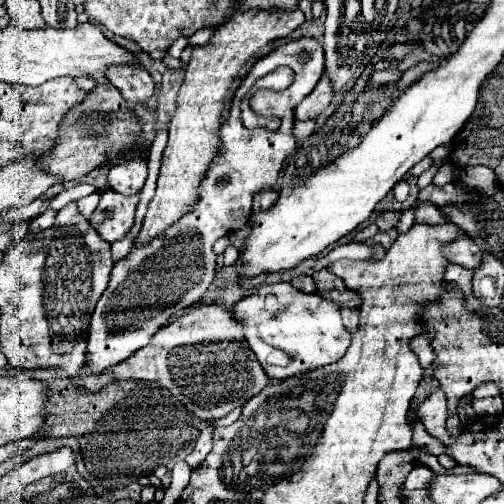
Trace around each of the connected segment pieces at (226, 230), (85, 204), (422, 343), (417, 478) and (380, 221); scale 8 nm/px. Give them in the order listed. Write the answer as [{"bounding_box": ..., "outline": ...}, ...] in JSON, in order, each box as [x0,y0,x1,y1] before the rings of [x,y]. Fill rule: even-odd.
[{"bounding_box":[84,37,324,375],"outline":[[[312,37],[290,41],[258,59],[250,73],[244,77],[244,81],[232,97],[230,115],[220,125],[218,155],[212,159],[206,175],[200,181],[196,207],[184,213],[180,221],[176,221],[164,233],[154,237],[148,245],[132,249],[124,259],[114,263],[110,283],[98,299],[88,327],[84,363],[90,367],[94,375],[112,369],[114,365],[126,361],[138,349],[146,347],[148,337],[152,337],[176,311],[190,307],[204,295],[208,285],[214,281],[216,273],[216,255],[212,253],[214,241],[224,235],[230,235],[232,231],[242,229],[250,219],[254,193],[262,187],[276,185],[278,173],[284,167],[286,157],[296,149],[296,139],[292,133],[294,111],[290,113],[290,117],[282,119],[278,131],[268,131],[260,127],[246,129],[240,123],[240,101],[256,79],[264,77],[280,65],[288,65],[294,71],[292,95],[308,95],[322,77],[324,49]],[[302,49],[306,49],[312,55],[306,63],[302,63],[298,57]]]},{"bounding_box":[78,193,100,219],"outline":[[[92,193],[92,195],[88,195],[88,197],[84,197],[84,199],[80,199],[80,201],[78,201],[80,213],[82,213],[86,219],[88,219],[88,217],[92,215],[92,211],[96,209],[98,199],[100,199],[100,195],[98,195],[98,193]]]},{"bounding_box":[414,335,434,369],"outline":[[[422,335],[418,339],[414,339],[414,353],[418,353],[418,359],[420,359],[420,365],[426,369],[432,361],[434,361],[434,349],[430,345],[430,337]]]},{"bounding_box":[404,465,434,491],"outline":[[[416,465],[416,467],[408,473],[408,477],[406,477],[406,481],[404,481],[404,489],[408,489],[408,491],[410,491],[410,489],[426,489],[428,483],[430,483],[430,475],[434,475],[430,467],[426,467],[426,465]]]},{"bounding_box":[376,213,400,231],"outline":[[[386,213],[386,215],[380,215],[380,217],[376,219],[376,225],[378,225],[382,231],[384,231],[384,229],[392,229],[392,227],[396,227],[398,219],[400,219],[400,213]]]}]

